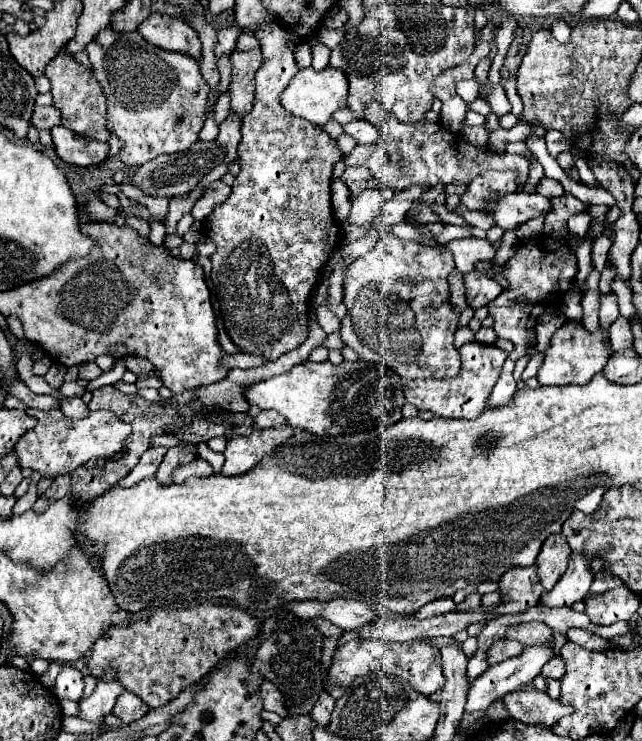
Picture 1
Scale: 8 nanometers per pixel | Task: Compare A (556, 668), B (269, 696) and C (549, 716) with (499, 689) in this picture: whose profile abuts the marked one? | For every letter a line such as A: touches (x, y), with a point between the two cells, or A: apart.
A: touches (546, 664)
B: apart
C: touches (517, 688)

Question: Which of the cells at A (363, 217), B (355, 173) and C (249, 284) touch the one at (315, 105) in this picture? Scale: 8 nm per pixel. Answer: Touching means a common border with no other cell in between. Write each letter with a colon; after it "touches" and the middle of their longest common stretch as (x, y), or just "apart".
A: apart
B: apart
C: touches (290, 112)

